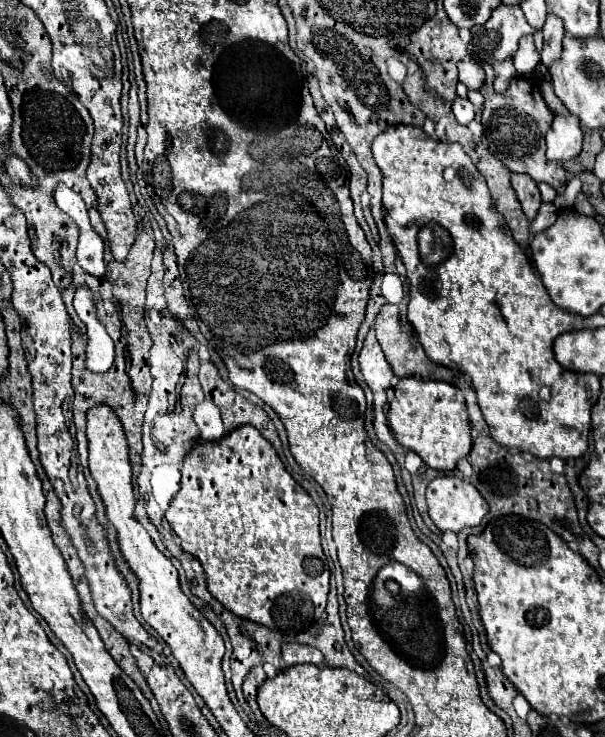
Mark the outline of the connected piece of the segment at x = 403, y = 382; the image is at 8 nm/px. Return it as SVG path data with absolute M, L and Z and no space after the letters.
M415 377L399 379L395 386L395 397L389 403L387 421L395 439L405 449L415 451L431 469L451 471L455 469L457 461L467 457L471 451L471 425L465 395L451 383Z

